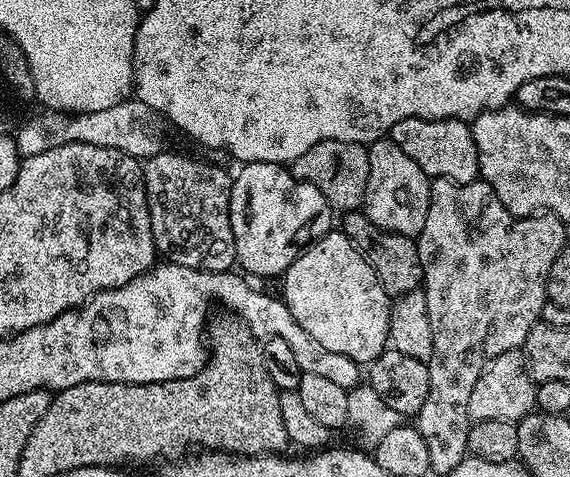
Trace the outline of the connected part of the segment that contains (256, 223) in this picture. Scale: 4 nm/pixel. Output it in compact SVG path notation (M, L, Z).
M247 162L240 167L241 171L236 171L233 187L231 188L231 204L229 205L229 215L231 216L231 232L235 236L235 252L237 253L236 265L240 267L246 275L254 276L258 274L261 278L273 278L284 275L286 268L298 258L302 250L310 245L314 240L328 234L335 222L334 211L327 204L327 200L323 200L323 192L319 192L319 188L315 188L315 184L307 184L303 180L299 180L293 175L292 169L286 168L279 162Z

